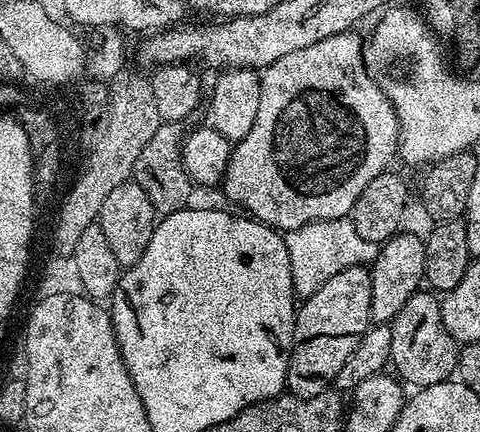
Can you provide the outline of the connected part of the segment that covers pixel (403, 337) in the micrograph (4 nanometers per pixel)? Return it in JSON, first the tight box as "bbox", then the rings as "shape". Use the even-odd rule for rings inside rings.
{"bbox":[390,291,460,389],"shape":[[[420,291],[403,305],[390,324],[392,370],[413,389],[448,382],[454,376],[460,355],[458,344],[443,328],[440,300],[430,292]]]}

